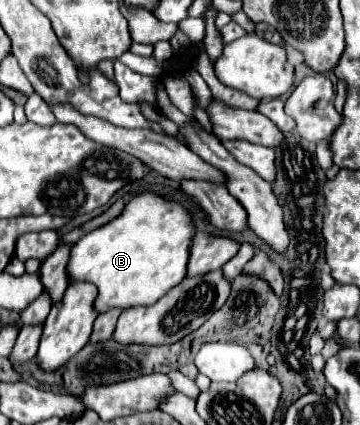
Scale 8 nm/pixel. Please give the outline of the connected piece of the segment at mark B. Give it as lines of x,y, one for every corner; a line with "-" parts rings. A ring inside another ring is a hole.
151,192
137,194
121,216
85,234
71,248
67,264
69,282
83,280
99,286
93,304
97,314
111,308
127,310
131,306
151,306
185,278
191,238
193,222
181,204
167,202

